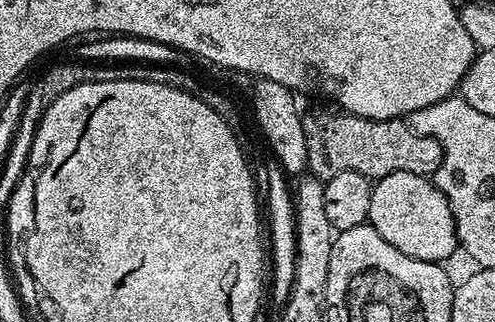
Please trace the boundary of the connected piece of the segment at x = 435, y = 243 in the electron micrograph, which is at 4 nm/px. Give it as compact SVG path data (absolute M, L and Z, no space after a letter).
M393 171L393 175L378 178L371 186L367 219L385 243L393 243L397 251L413 259L443 263L460 248L449 199L431 177Z

